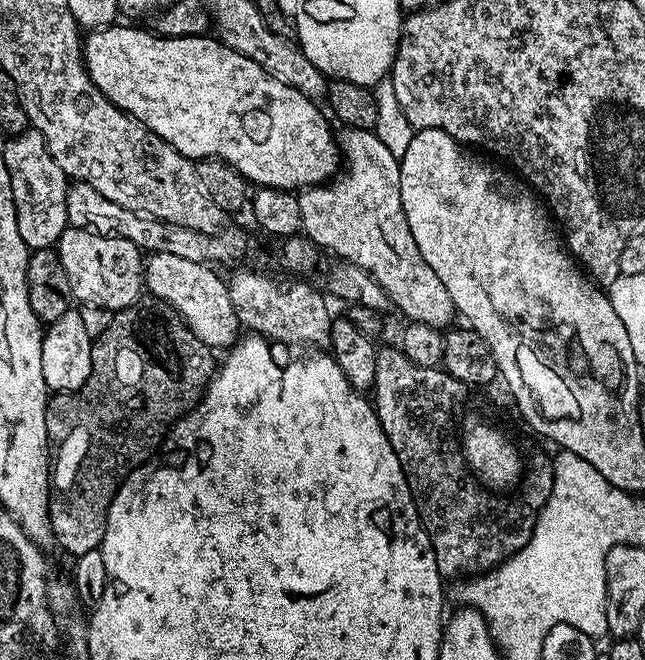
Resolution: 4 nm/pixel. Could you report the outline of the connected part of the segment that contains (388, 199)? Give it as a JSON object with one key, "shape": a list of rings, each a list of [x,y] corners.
{"shape":[[[344,128],[341,133],[338,143],[346,167],[331,182],[299,193],[303,235],[317,249],[324,251],[325,248],[336,255],[333,257],[366,270],[366,274],[373,276],[378,286],[386,290],[395,311],[408,316],[404,318],[447,329],[457,310],[450,294],[446,294],[446,286],[442,286],[442,278],[426,266],[426,258],[422,258],[418,250],[414,234],[410,234],[410,222],[406,222],[400,197],[400,161],[386,150],[375,131]]]}

